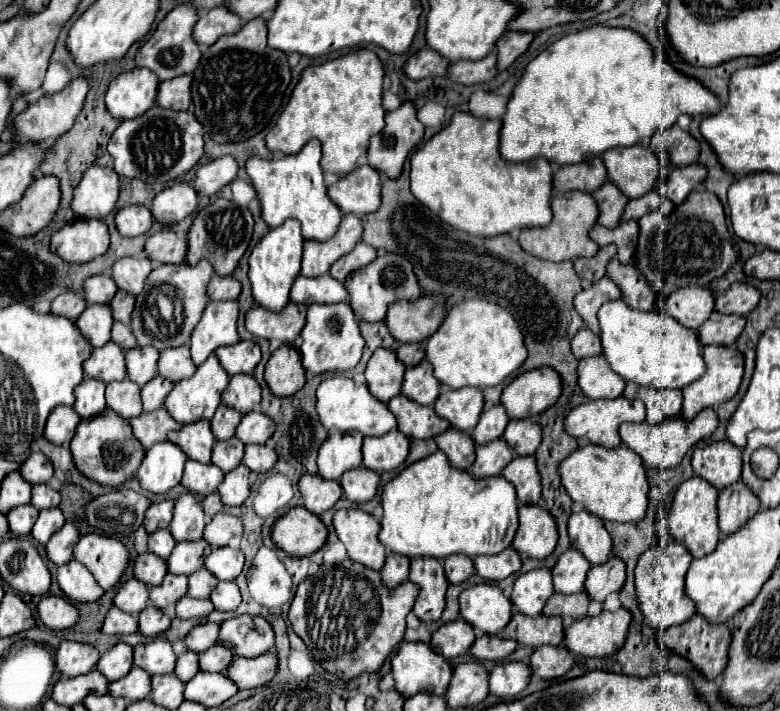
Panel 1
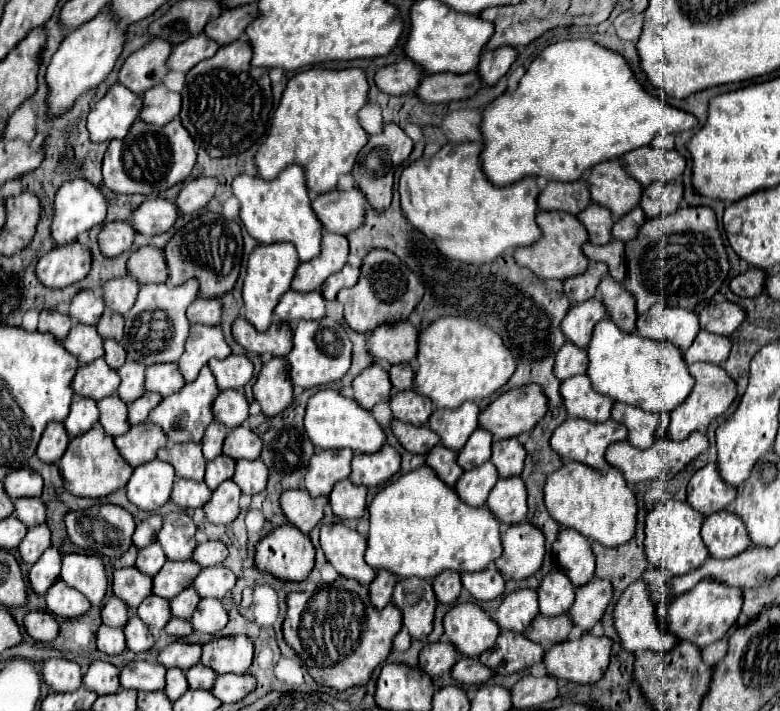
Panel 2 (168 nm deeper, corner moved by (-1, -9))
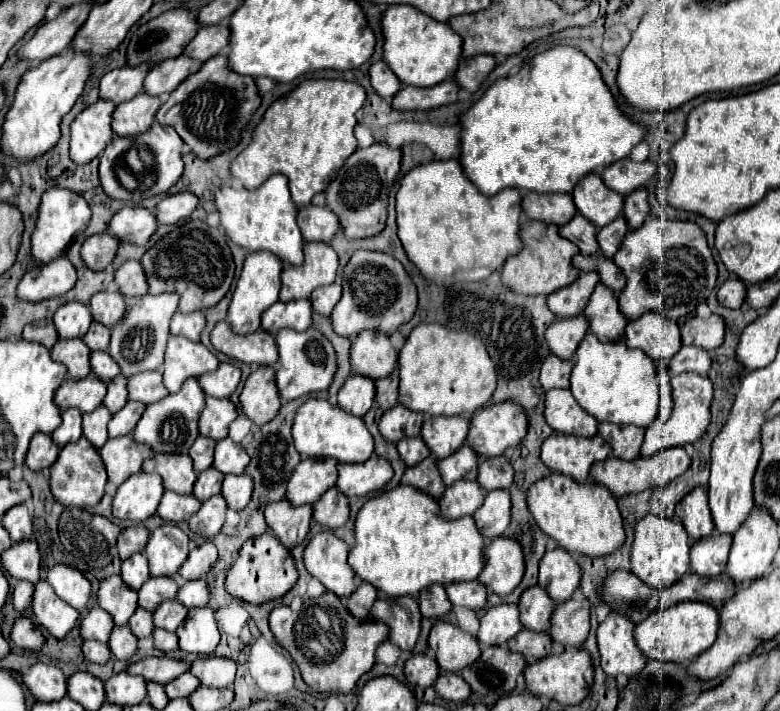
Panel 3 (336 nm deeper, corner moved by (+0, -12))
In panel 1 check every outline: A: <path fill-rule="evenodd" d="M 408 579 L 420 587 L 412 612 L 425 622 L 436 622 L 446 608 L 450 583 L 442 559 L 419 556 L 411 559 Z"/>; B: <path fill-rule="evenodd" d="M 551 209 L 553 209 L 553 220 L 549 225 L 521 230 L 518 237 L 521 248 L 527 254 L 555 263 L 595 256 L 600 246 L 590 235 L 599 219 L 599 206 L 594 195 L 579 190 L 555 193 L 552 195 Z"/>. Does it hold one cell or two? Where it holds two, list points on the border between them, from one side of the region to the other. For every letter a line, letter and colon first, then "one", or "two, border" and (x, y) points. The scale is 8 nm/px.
A: one
B: one

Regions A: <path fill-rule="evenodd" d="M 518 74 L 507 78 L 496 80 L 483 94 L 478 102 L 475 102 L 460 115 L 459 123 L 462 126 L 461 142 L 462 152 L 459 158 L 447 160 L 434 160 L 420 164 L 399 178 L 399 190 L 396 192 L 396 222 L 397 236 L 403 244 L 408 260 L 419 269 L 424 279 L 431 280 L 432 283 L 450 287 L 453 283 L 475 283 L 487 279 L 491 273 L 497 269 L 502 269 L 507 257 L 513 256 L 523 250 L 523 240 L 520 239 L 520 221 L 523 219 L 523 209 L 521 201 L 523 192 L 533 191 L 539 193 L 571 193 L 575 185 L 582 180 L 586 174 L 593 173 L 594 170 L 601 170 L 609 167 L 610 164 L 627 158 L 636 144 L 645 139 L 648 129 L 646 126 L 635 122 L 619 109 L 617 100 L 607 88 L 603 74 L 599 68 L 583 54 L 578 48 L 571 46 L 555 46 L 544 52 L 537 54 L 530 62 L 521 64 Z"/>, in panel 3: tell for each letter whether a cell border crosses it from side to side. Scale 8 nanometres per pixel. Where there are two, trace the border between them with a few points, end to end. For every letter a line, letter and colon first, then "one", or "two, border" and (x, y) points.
A: two, border (459, 158), (466, 177), (487, 196), (494, 195), (505, 187), (517, 187), (522, 192)

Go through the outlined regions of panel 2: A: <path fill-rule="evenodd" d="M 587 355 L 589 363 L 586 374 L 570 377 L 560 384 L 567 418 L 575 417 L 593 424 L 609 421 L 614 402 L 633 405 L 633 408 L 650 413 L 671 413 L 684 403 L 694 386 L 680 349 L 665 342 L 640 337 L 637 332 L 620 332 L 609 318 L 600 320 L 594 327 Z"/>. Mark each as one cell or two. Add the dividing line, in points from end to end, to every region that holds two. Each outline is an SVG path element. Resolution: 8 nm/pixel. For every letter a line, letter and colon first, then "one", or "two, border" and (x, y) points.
A: two, border (584, 374), (588, 378), (590, 387), (597, 394), (607, 396), (614, 401)

